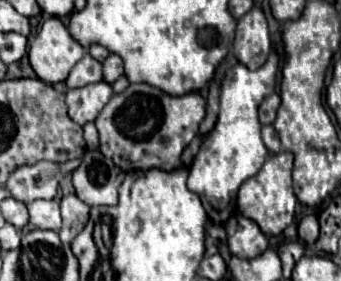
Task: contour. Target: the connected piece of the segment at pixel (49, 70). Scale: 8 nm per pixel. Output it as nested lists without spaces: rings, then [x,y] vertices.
[[[56,17],[42,23],[40,33],[30,41],[30,65],[44,83],[60,83],[68,77],[70,69],[84,57],[86,49],[68,33]]]

